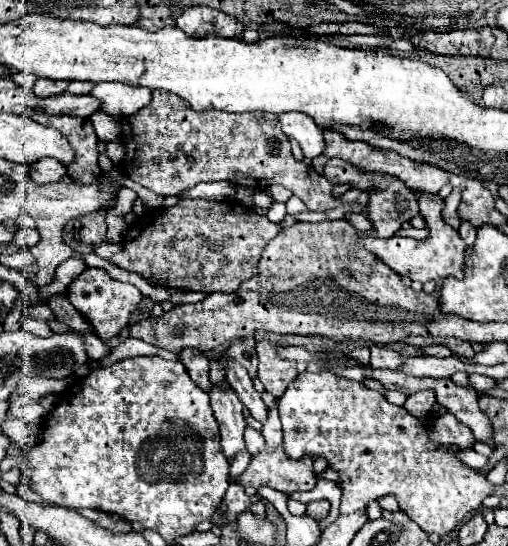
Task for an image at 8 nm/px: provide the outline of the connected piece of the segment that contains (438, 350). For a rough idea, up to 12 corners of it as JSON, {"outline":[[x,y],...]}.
{"outline":[[443,345],[421,348],[425,356],[447,358],[451,351]]}

